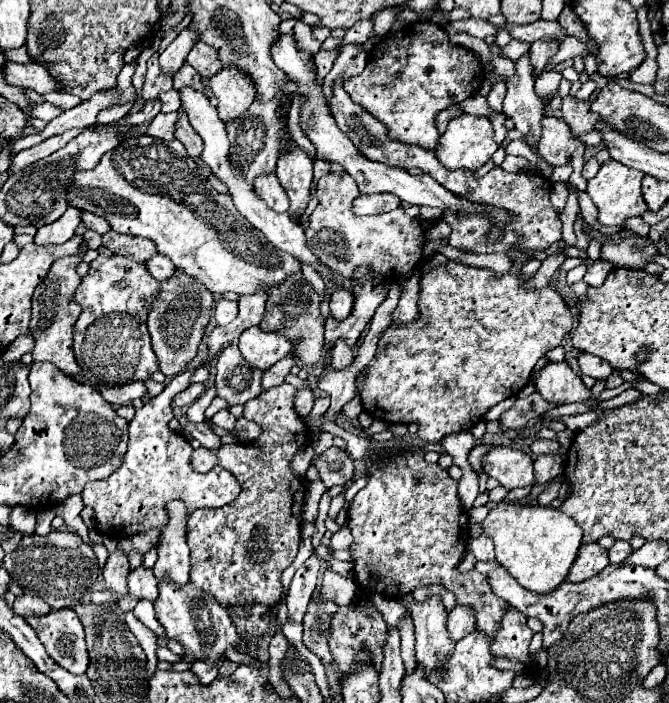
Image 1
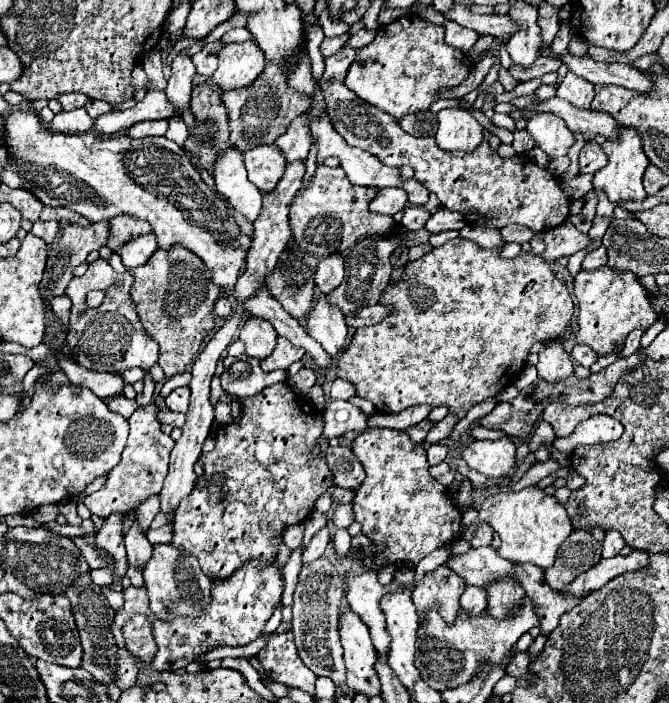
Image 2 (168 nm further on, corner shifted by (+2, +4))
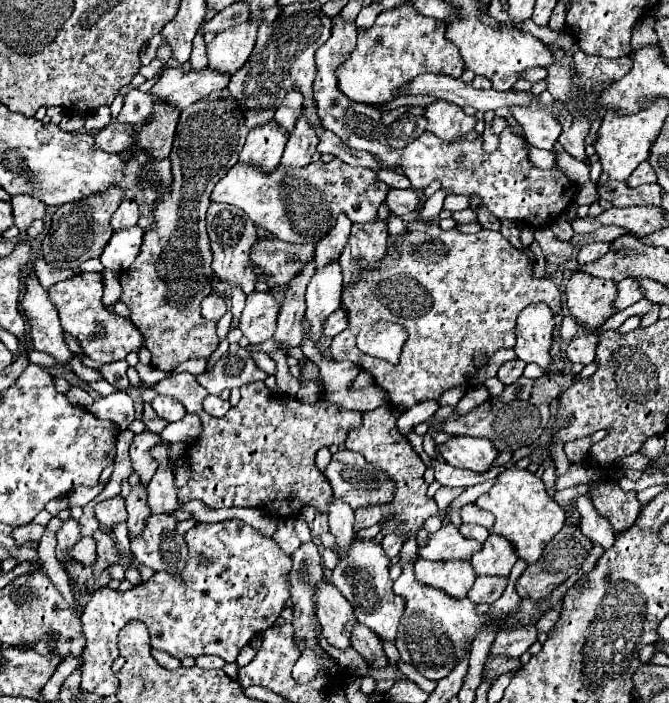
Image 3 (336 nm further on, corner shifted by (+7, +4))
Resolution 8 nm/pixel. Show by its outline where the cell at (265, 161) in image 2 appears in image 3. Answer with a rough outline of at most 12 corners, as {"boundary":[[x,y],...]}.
{"boundary":[[275,120],[249,132],[241,162],[279,166],[289,132]]}

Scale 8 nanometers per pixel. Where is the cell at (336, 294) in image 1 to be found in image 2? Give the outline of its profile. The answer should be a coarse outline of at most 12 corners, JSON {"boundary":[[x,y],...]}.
{"boundary":[[342,256],[318,262],[316,286],[330,294],[344,280]]}

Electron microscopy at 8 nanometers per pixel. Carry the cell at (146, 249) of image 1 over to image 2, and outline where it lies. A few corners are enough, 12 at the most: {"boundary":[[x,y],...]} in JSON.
{"boundary":[[110,220],[108,248],[118,250],[134,236],[150,234],[144,220]]}

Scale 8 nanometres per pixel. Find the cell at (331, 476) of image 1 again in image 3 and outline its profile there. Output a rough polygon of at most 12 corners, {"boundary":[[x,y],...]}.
{"boundary":[[333,454],[325,476],[353,510],[389,504],[395,482],[361,454]]}

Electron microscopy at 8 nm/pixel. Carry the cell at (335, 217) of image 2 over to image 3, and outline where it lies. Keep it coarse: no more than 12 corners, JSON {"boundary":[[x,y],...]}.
{"boundary":[[237,162],[211,202],[279,240],[317,244],[341,210],[377,216],[389,186],[329,164]]}

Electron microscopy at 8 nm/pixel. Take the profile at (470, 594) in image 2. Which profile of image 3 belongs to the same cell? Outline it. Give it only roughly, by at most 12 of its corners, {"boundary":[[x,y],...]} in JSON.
{"boundary":[[509,576],[477,578],[467,598],[493,604],[501,598]]}

